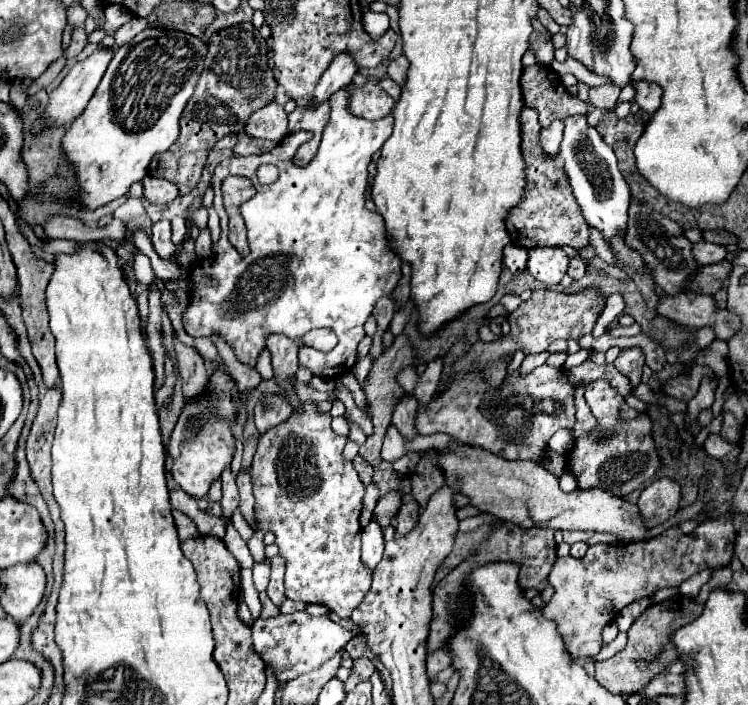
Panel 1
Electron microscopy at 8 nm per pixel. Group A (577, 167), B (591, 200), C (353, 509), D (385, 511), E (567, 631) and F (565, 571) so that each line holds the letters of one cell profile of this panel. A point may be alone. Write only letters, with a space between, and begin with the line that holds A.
A B
C
D
E F

